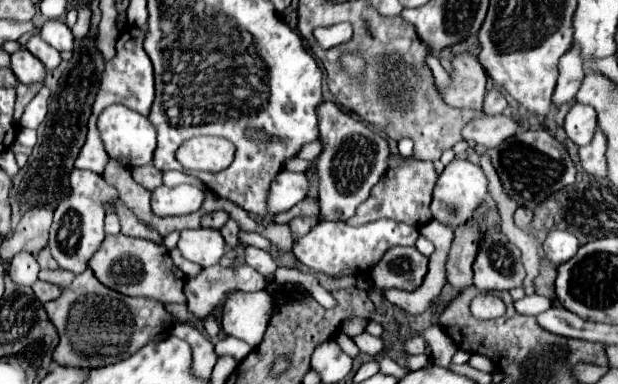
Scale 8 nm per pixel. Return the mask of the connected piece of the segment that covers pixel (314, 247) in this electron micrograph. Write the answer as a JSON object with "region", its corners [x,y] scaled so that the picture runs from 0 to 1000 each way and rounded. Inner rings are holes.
{"region":[[[612,570],[605,581],[586,586],[586,591],[566,591],[557,576],[518,576],[518,586],[511,586],[498,612],[485,617],[482,628],[476,628],[476,664],[485,685],[498,690],[502,701],[521,706],[528,716],[544,716],[560,695],[579,695],[579,701],[599,701],[602,690],[608,690],[608,680],[638,638],[670,638],[676,617],[676,596],[663,591],[663,586],[650,586],[641,576],[621,576]],[[508,607],[524,607],[518,612],[515,628],[508,628]]]}

